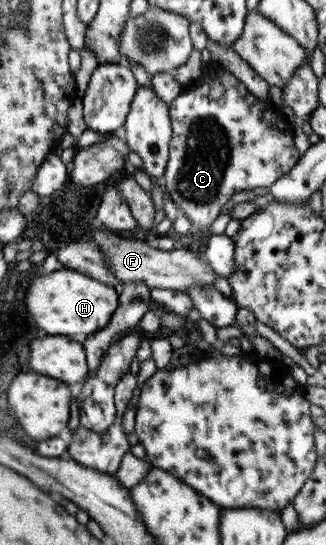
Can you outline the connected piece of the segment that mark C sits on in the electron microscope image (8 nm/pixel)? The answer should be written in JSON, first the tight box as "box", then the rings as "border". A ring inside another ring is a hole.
{"box":[159,69,299,232],"border":[[[222,69],[204,75],[191,84],[194,95],[178,94],[169,105],[171,136],[167,162],[159,182],[176,208],[184,211],[192,227],[206,232],[234,193],[256,187],[269,188],[274,181],[290,171],[299,158],[293,144],[293,125],[267,101],[256,99],[232,74]]]}

